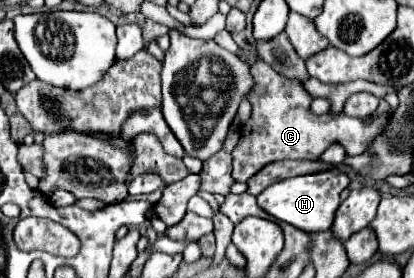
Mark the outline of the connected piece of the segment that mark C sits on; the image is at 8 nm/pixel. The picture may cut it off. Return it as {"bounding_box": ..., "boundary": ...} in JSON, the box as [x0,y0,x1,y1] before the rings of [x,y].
{"bounding_box":[233,60,393,182],"boundary":[[[261,60],[253,64],[251,74],[255,80],[255,86],[249,94],[253,114],[249,122],[243,126],[241,140],[237,148],[233,150],[233,178],[237,182],[247,182],[269,162],[277,162],[285,158],[317,160],[333,142],[341,142],[349,156],[363,154],[365,150],[369,150],[373,140],[385,132],[385,126],[389,124],[389,118],[393,116],[393,110],[383,112],[371,122],[345,116],[345,114],[317,116],[309,112],[311,96],[299,82],[289,82],[277,76],[277,72]]]}

